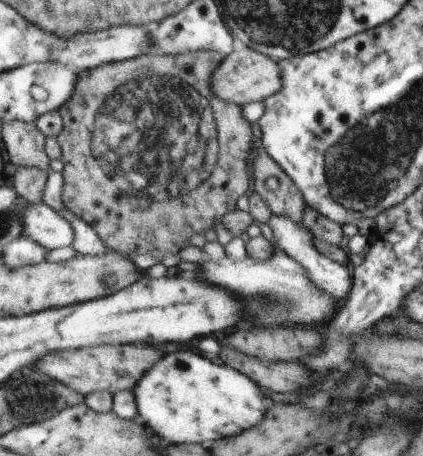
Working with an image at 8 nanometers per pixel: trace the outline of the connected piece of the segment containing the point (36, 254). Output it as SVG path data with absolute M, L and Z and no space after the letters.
M22 234L13 239L3 250L3 264L9 268L23 268L31 264L39 264L46 260L49 252L44 246L35 242L32 238Z

